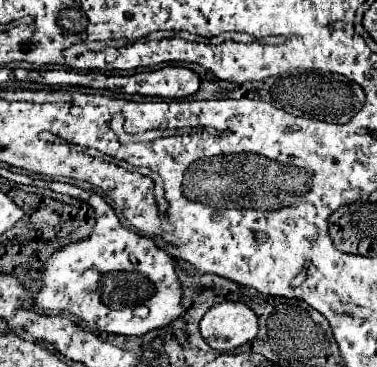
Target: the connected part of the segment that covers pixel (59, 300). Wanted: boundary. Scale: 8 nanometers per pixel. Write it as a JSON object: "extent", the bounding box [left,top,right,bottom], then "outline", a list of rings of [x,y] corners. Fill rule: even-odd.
{"extent":[33,193,183,335],"outline":[[[93,193],[87,203],[97,213],[95,229],[87,239],[57,249],[45,261],[41,287],[33,295],[33,307],[37,311],[69,311],[89,329],[119,335],[143,335],[169,325],[183,313],[181,283],[171,257],[151,237],[125,229],[115,211],[99,195]],[[115,271],[129,275],[105,275]],[[137,305],[145,305],[149,315],[135,317],[133,311]]]}

